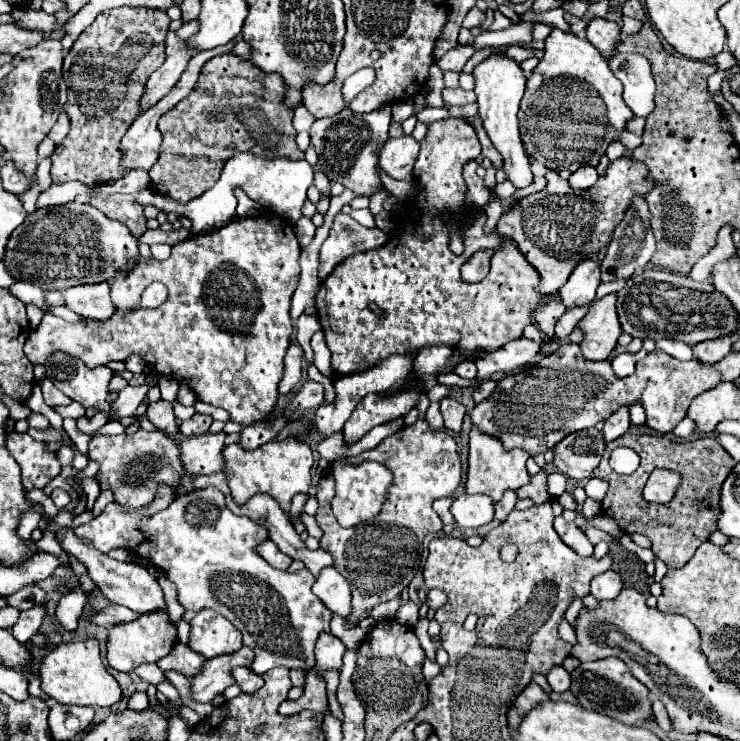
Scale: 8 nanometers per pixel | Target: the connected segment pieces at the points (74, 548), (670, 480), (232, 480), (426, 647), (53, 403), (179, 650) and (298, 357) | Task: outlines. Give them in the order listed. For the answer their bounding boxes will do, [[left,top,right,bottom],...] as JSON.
[[58,528,166,614],[644,470,680,504],[222,438,312,514],[413,618,436,661],[42,378,72,408],[158,642,206,678],[280,344,304,396]]

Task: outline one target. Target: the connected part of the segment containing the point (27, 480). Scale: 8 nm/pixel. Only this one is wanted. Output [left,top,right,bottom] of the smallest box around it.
[6,432,62,490]

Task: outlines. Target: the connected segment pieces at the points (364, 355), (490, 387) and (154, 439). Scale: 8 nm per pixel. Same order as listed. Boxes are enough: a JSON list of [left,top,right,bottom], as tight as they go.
[[316,118,542,376],[472,380,496,404],[88,430,182,508]]

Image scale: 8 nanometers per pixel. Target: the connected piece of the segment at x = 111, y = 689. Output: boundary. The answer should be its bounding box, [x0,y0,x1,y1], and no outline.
[40,640,122,708]

